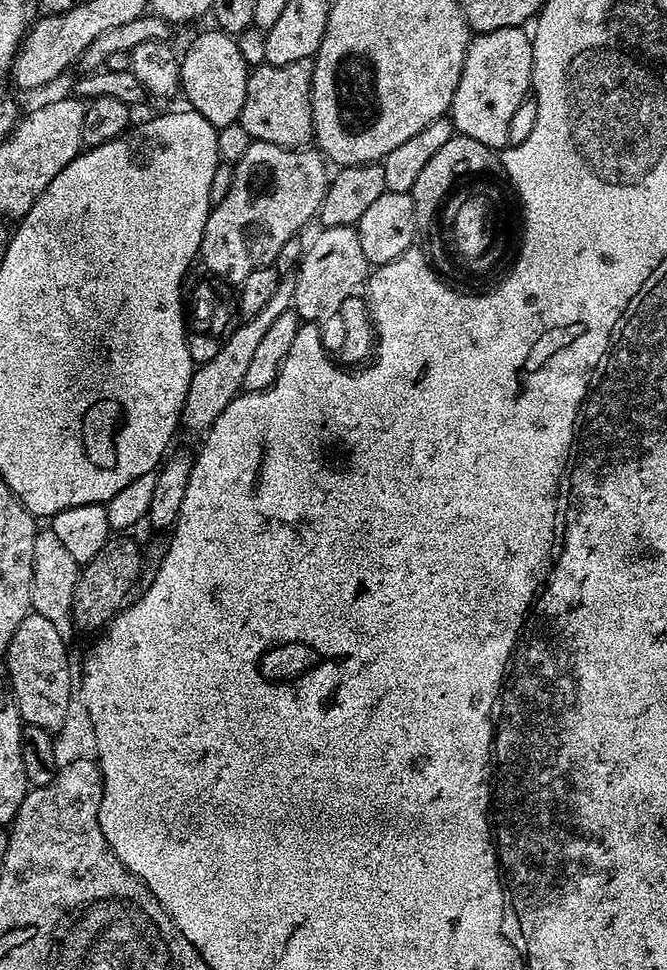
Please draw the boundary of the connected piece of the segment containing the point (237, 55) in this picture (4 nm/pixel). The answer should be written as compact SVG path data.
M219 30L204 32L185 52L182 52L180 61L180 87L182 96L189 100L191 111L202 114L206 122L210 122L219 130L237 123L242 114L242 102L246 102L246 86L250 71L246 58L238 50L235 39L229 33Z

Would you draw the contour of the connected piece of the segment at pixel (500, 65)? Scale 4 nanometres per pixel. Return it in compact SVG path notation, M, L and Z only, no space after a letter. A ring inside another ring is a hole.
M523 27L503 28L473 35L468 42L462 78L458 78L458 90L454 90L450 109L453 129L493 150L509 147L512 119L532 86L532 38L524 31Z

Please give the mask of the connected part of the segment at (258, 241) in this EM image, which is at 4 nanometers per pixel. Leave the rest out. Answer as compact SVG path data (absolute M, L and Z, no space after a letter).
M252 140L249 148L246 150L242 158L234 164L232 169L232 181L230 182L230 190L226 190L226 198L222 198L222 202L214 205L211 212L208 214L206 222L206 230L202 234L202 242L200 243L199 259L204 260L204 264L213 272L213 277L219 278L224 282L231 282L233 285L239 286L244 283L244 279L248 277L254 270L259 268L267 268L275 265L276 255L286 246L286 242L297 239L301 234L300 231L307 226L308 223L313 223L314 217L320 211L320 203L328 189L328 181L330 179L330 168L326 163L325 157L319 151L313 150L311 147L303 148L283 148L280 145L274 145L273 142Z

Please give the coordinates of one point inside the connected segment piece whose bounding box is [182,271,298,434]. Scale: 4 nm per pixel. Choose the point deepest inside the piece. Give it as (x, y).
(214, 385)

